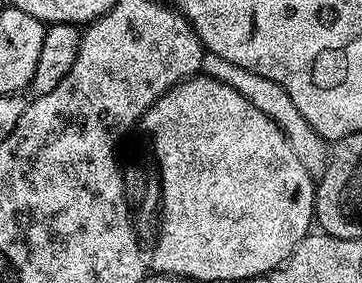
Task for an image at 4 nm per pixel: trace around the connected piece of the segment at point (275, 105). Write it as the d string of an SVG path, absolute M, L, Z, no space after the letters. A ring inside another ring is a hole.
M205 52L202 69L207 76L234 87L234 91L238 91L238 95L246 95L246 99L250 99L250 103L254 103L254 107L258 107L258 111L262 111L267 117L274 119L294 147L294 155L298 155L298 163L302 163L302 167L306 167L313 175L323 173L324 166L328 164L329 146L324 138L318 135L318 131L314 131L306 123L306 119L302 119L298 107L294 107L294 103L290 103L286 91L282 91L282 87L278 87L278 83L274 83L254 71L246 71L246 67L238 67L209 52Z

